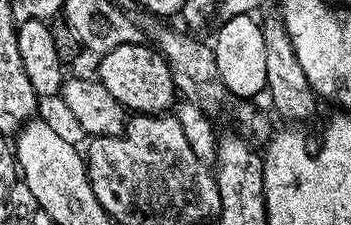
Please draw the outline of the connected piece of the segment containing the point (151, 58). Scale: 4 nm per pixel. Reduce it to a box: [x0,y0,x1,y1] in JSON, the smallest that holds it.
[97,42,176,116]

